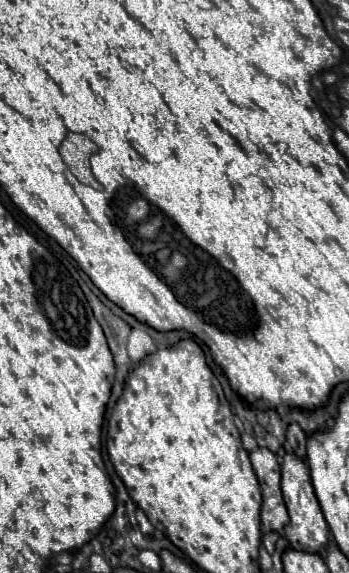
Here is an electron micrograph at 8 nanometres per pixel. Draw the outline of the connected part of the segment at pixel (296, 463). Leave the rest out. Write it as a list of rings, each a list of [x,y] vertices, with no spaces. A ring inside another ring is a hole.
[[[285,452],[283,464],[281,464],[281,490],[285,498],[285,506],[289,510],[289,524],[285,526],[285,536],[289,544],[297,550],[307,550],[307,552],[321,552],[321,548],[329,540],[329,528],[325,522],[325,516],[321,512],[319,500],[315,496],[311,476],[309,476],[309,466],[303,458],[299,458],[295,452]]]

